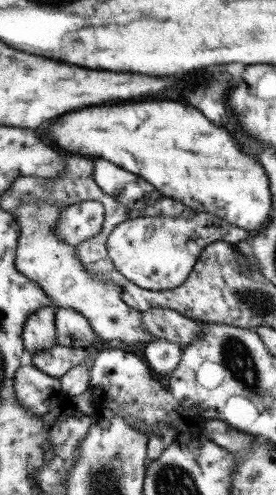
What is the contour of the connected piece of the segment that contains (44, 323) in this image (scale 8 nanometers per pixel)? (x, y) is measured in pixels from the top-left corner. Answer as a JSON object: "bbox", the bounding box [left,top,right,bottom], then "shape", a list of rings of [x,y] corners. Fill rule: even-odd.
{"bbox":[21,308,57,354],"shape":[[[37,308],[26,317],[21,332],[24,352],[34,354],[57,344],[53,317],[55,309]]]}

